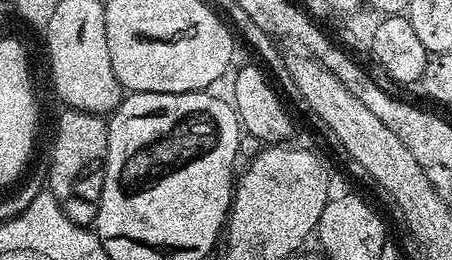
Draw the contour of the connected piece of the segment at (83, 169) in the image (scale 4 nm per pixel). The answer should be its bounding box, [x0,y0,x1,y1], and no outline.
[46,107,109,226]

